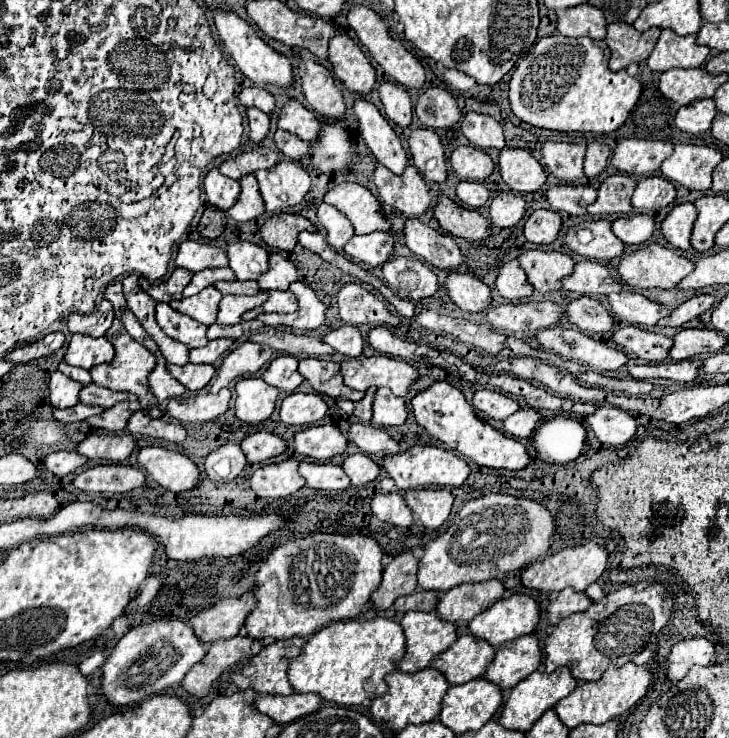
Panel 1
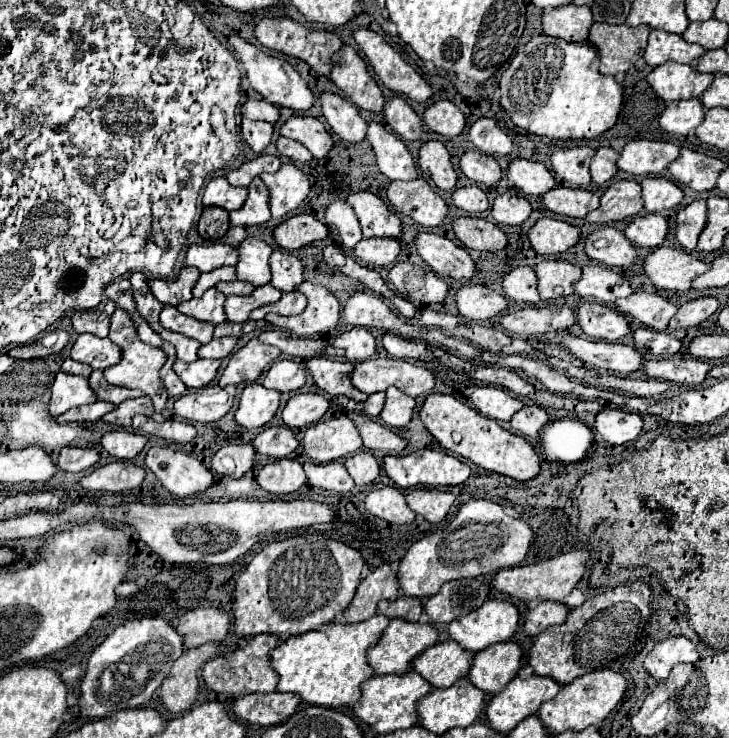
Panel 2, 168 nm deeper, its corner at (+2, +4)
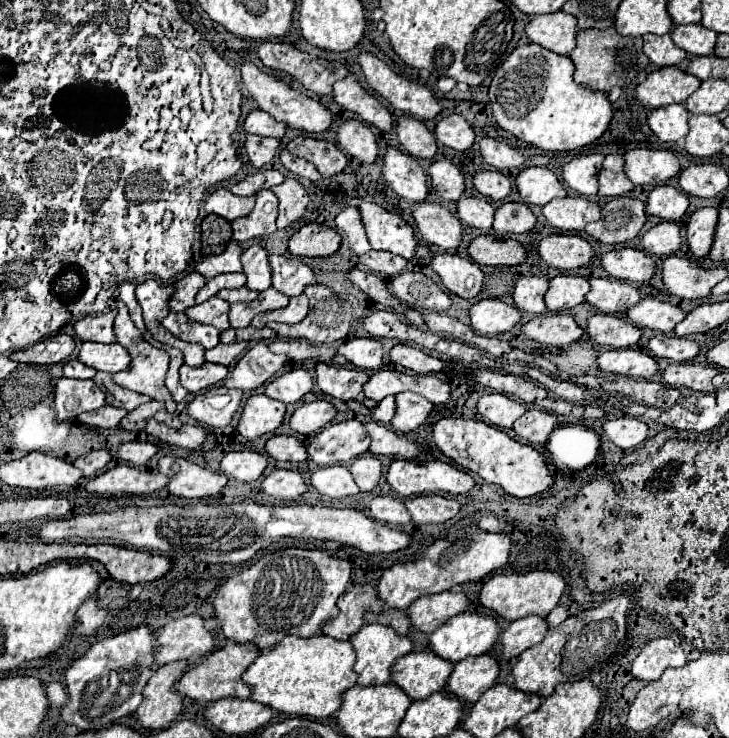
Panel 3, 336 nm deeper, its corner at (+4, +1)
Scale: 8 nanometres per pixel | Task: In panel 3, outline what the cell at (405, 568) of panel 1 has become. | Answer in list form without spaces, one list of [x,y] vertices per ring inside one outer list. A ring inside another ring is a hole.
[[[355,585],[347,593],[343,593],[337,601],[339,615],[333,621],[327,621],[323,625],[323,635],[329,635],[333,639],[349,639],[353,637],[363,625],[363,613],[379,613],[383,609],[383,601],[377,597],[377,591],[373,585]]]

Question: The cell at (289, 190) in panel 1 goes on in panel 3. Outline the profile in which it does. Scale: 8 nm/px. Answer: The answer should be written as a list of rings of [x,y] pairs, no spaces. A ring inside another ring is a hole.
[[[287,177],[285,183],[271,189],[279,199],[279,217],[277,217],[277,229],[287,229],[291,223],[299,221],[305,215],[309,197],[305,187],[295,179]]]

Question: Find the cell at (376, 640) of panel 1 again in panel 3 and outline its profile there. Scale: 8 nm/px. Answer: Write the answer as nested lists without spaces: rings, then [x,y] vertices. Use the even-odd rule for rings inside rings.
[[[321,633],[309,639],[285,637],[275,649],[261,653],[241,679],[251,687],[251,701],[285,715],[325,719],[339,709],[341,693],[355,685],[357,673],[351,671],[353,665],[355,651],[351,641],[337,641]]]

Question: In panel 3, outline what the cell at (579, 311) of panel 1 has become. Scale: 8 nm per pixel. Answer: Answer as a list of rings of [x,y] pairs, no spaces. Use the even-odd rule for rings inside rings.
[[[593,315],[589,317],[587,331],[591,339],[599,345],[613,347],[613,349],[627,349],[641,341],[643,331],[633,323],[617,317],[617,315]]]

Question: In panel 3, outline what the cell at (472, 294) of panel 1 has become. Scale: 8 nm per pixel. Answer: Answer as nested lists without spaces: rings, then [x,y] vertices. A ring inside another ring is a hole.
[[[483,299],[471,307],[471,327],[481,335],[509,333],[517,323],[521,323],[519,309],[499,299]]]

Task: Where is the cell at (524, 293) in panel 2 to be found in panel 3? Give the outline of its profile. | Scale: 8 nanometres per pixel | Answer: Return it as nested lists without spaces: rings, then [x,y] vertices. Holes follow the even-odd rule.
[[[535,275],[521,277],[515,285],[515,291],[513,291],[515,307],[519,311],[533,313],[533,315],[547,313],[547,307],[543,301],[547,287],[549,287],[549,279],[545,279],[545,277],[535,277]]]

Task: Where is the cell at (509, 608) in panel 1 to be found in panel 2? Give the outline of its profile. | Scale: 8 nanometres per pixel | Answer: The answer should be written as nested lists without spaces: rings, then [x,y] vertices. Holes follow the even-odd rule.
[[[489,598],[481,608],[451,622],[449,634],[465,650],[481,652],[491,644],[507,642],[519,626],[519,608],[509,600]]]

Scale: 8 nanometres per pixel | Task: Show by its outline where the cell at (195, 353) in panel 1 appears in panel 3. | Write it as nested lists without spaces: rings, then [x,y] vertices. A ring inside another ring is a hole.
[[[241,341],[241,343],[231,343],[231,345],[225,345],[225,343],[219,343],[217,347],[205,351],[205,361],[209,363],[219,363],[219,365],[229,365],[239,353],[243,353],[247,349],[249,343]]]

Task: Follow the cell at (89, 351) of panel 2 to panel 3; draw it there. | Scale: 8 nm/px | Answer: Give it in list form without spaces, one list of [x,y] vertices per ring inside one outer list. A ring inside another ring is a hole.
[[[83,343],[79,359],[97,371],[109,371],[109,373],[123,371],[131,363],[131,355],[119,343],[109,343],[109,345]]]

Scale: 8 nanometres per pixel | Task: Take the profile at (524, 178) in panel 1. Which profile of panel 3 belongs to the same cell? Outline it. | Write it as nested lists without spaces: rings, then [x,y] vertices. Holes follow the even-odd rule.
[[[529,167],[517,175],[517,191],[523,203],[529,205],[547,205],[551,199],[567,197],[567,191],[557,181],[555,173],[545,167]]]

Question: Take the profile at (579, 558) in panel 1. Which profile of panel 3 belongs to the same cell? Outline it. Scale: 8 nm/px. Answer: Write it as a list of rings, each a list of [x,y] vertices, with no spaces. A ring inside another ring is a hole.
[[[531,571],[525,575],[509,573],[509,575],[493,575],[479,593],[481,607],[497,613],[499,617],[507,621],[517,621],[527,615],[539,615],[547,617],[549,611],[559,603],[561,595],[565,591],[565,581],[561,575],[551,571]]]

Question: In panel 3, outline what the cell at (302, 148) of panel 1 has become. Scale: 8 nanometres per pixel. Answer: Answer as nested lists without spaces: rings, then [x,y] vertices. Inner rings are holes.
[[[287,149],[281,151],[281,163],[283,163],[283,167],[285,167],[287,171],[291,171],[291,173],[297,175],[297,177],[305,177],[305,179],[309,179],[309,181],[319,181],[319,179],[321,179],[321,175],[317,173],[317,169],[315,169],[309,161],[305,161],[305,159],[289,153]]]

